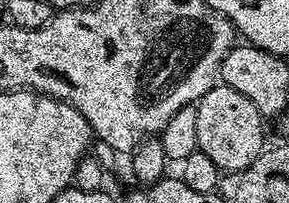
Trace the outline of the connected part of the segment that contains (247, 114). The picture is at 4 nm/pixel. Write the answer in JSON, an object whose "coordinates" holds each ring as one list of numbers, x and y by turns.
{"coordinates":[[219,82,194,107,197,110,198,151,203,152,205,158,219,168,220,173,241,174,262,154,265,147,265,117,257,110,257,106,253,106,253,102,249,102,249,98,245,98,245,94,237,94,237,90]]}

